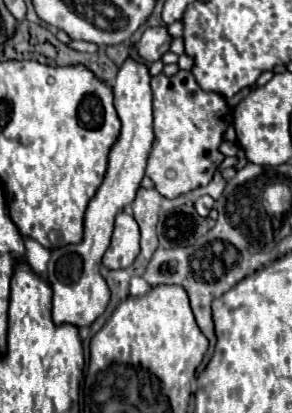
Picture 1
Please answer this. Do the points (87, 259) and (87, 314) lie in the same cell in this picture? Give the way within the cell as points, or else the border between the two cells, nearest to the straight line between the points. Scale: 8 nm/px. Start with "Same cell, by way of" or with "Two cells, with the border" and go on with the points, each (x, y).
Same cell, by way of (84, 283), (87, 306)

